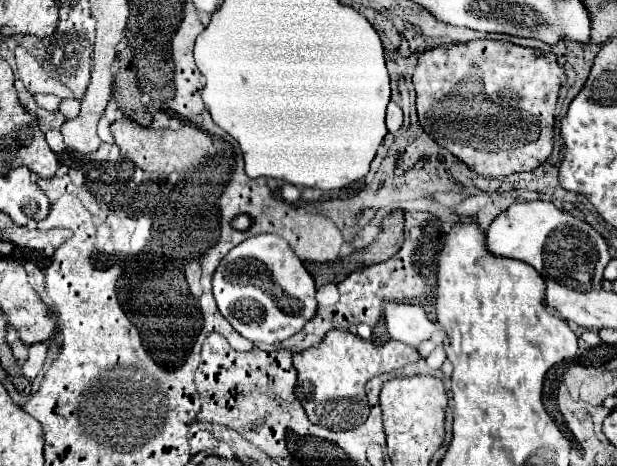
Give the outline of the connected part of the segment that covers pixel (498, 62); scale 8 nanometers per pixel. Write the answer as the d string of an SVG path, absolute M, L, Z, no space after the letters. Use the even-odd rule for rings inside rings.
M471 40L431 48L419 56L413 74L419 122L425 124L423 130L437 144L447 148L483 178L505 178L517 172L531 172L553 152L555 106L563 86L561 74L565 74L565 70L559 66L553 52L523 48L507 40Z

